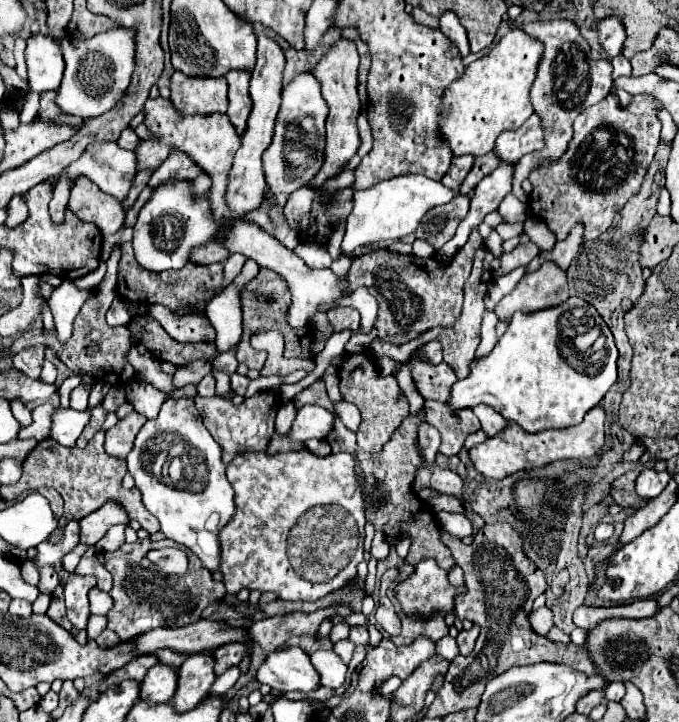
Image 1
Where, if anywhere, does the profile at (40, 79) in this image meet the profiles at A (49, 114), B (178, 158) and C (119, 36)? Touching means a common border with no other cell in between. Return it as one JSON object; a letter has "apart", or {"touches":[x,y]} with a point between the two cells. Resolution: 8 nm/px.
{"A":{"touches":[47,90]},"B":"apart","C":{"touches":[62,66]}}

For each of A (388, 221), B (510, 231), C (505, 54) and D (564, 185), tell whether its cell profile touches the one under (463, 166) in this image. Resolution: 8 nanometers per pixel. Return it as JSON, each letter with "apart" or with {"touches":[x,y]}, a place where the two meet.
{"A":{"touches":[448,187]},"B":"apart","C":{"touches":[465,155]},"D":"apart"}

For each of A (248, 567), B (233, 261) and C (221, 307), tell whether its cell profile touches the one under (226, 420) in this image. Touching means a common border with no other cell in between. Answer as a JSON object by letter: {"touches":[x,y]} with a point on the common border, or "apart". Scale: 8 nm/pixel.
{"A":{"touches":[246,451]},"B":"apart","C":"apart"}

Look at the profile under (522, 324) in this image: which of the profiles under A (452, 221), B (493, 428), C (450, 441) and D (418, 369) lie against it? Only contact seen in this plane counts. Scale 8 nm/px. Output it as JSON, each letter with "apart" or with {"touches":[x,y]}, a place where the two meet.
{"A":"apart","B":{"touches":[493,410]},"C":{"touches":[458,410]},"D":{"touches":[449,391]}}

